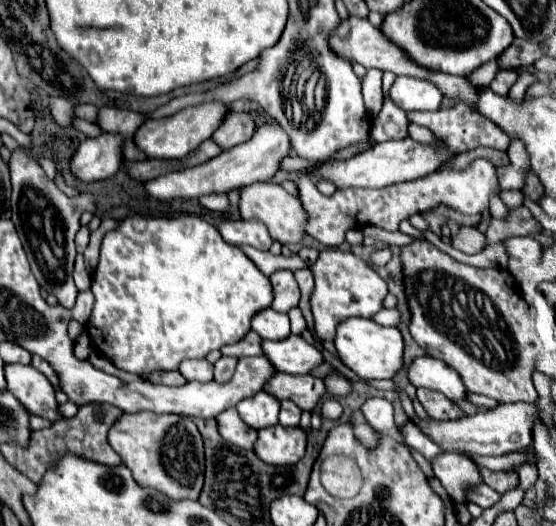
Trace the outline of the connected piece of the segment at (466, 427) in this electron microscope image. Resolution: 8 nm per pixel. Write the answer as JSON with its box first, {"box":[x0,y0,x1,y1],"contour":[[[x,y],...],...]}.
{"box":[414,403,540,455],"contour":[[[508,403],[498,405],[492,411],[476,413],[472,417],[462,417],[458,421],[422,421],[414,419],[414,423],[430,435],[444,451],[458,453],[476,453],[476,455],[504,455],[510,451],[522,451],[532,441],[532,423],[540,417],[538,403]]]}

